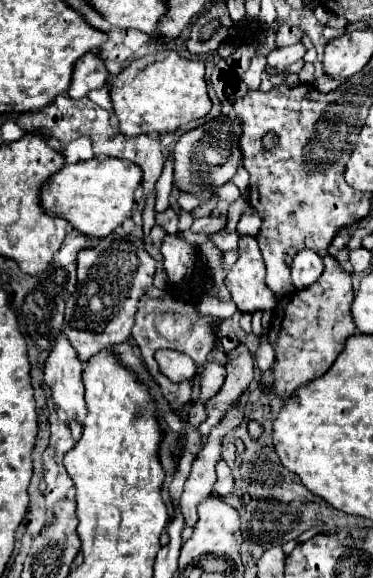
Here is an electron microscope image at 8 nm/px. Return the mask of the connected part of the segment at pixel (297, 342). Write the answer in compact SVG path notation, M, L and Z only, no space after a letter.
M330 254L324 256L324 274L312 286L296 290L284 296L276 308L270 322L268 340L274 348L276 360L272 366L272 386L262 384L264 394L288 400L296 388L326 374L344 348L348 336L356 332L354 320L350 318L350 304L354 298L352 276L338 264Z

